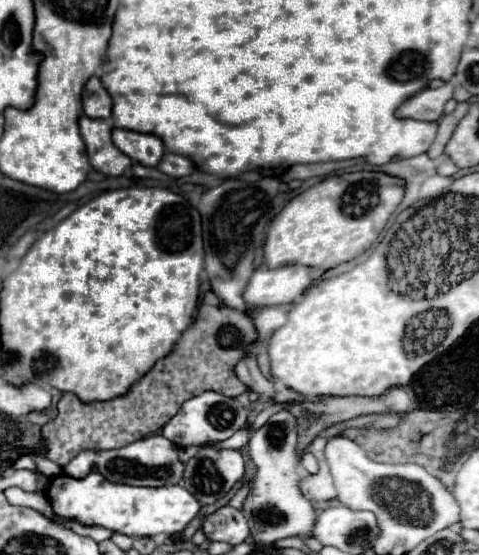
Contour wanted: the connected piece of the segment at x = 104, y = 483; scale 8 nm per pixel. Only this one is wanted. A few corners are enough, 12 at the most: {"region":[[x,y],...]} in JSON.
{"region":[[50,478],[60,518],[126,536],[176,534],[200,502],[182,486]]}

